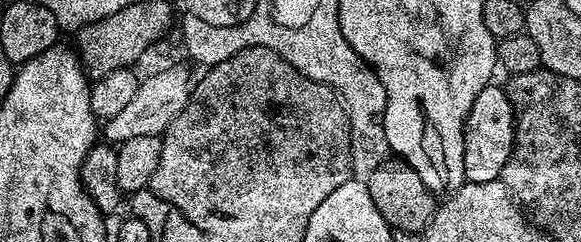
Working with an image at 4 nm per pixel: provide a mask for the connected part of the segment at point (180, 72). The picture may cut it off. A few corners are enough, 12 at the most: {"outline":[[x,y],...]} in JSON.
{"outline":[[185,67],[138,82],[135,97],[104,120],[104,138],[164,136],[189,104]]}

